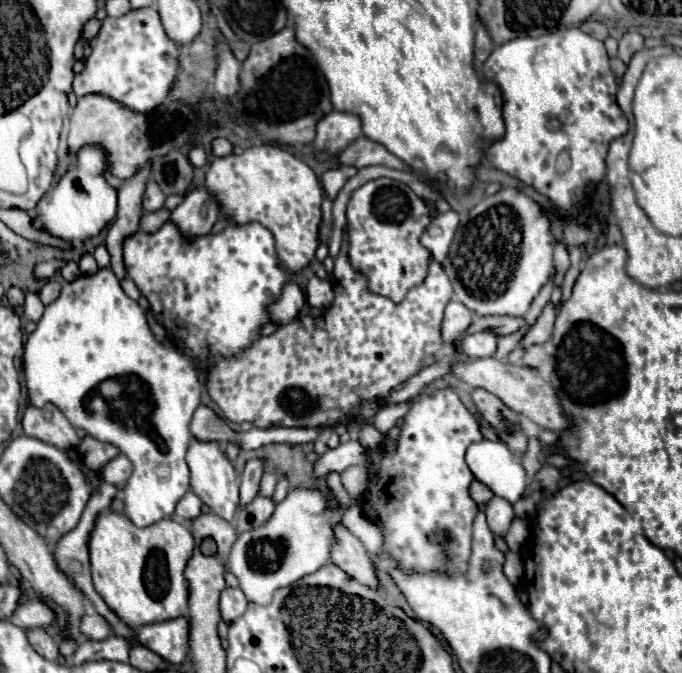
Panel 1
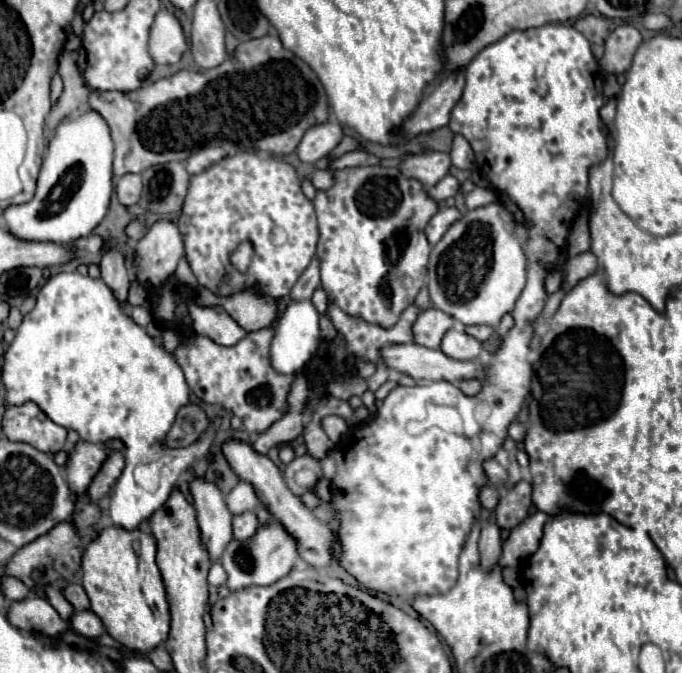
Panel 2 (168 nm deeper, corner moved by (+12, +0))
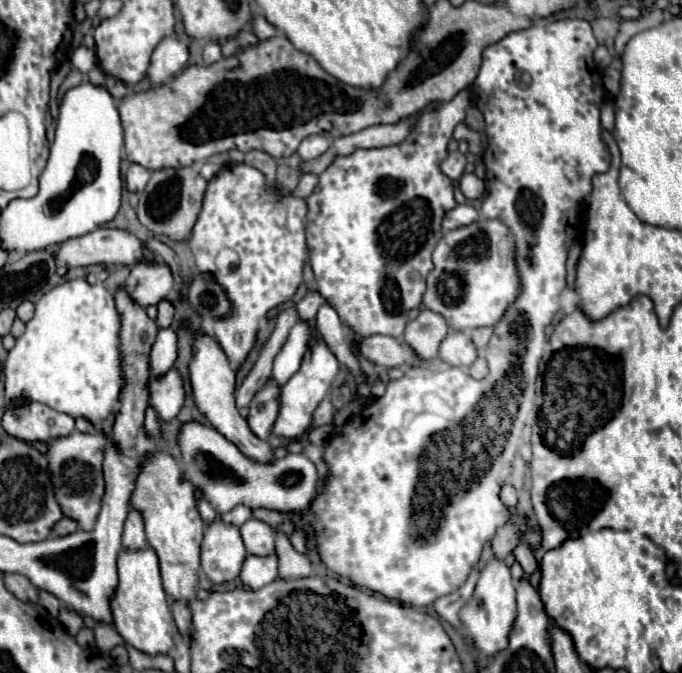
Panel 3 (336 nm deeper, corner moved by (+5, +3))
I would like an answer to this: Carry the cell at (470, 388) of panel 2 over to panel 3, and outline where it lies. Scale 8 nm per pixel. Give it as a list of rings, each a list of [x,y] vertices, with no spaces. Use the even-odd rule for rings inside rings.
[[[479,356],[471,366],[469,366],[469,374],[473,378],[485,378],[487,376],[487,362],[483,356]]]

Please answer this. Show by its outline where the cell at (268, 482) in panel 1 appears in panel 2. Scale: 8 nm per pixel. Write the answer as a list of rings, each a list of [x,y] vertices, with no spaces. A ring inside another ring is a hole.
[[[240,481],[226,497],[228,509],[236,515],[236,513],[244,513],[244,511],[254,511],[260,505],[260,499],[252,487],[252,483],[248,481]]]

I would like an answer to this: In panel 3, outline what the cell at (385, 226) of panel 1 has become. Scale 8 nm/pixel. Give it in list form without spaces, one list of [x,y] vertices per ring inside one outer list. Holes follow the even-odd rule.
[[[459,92],[449,102],[431,102],[415,114],[415,124],[401,144],[385,148],[357,148],[349,156],[335,156],[333,164],[319,174],[319,184],[307,202],[307,254],[313,266],[317,292],[331,304],[343,326],[359,336],[385,334],[403,336],[409,312],[419,308],[425,292],[425,278],[431,270],[431,254],[441,238],[443,216],[457,206],[453,182],[441,172],[441,162],[447,158],[447,144],[453,128],[465,120],[469,92]]]

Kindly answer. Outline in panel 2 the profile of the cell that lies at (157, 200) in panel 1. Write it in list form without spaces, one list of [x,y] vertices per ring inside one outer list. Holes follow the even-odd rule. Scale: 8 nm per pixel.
[[[128,173],[128,175],[120,177],[118,183],[116,183],[116,195],[118,195],[118,201],[124,207],[136,205],[142,197],[142,179],[140,179],[140,175]]]

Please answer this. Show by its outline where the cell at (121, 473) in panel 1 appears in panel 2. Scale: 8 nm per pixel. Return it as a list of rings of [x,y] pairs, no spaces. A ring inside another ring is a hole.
[[[78,441],[74,445],[74,449],[68,453],[66,479],[76,497],[82,497],[86,493],[86,487],[96,477],[96,473],[100,471],[106,459],[108,453],[100,445],[84,443],[84,441]]]

